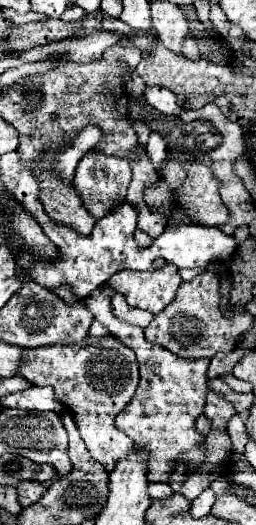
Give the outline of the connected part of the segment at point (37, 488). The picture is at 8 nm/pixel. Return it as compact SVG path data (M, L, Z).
M23 481L17 485L17 493L19 493L21 507L29 507L43 497L45 487L41 483L35 483L35 481Z

